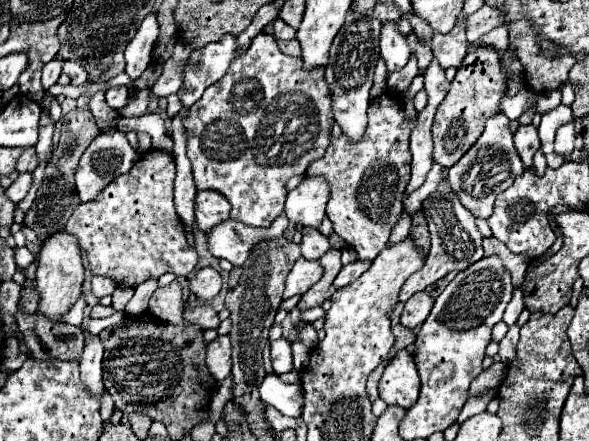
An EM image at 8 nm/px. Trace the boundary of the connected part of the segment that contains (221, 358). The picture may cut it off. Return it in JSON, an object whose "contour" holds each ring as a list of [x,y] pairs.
{"contour":[[[229,335],[217,337],[207,345],[207,367],[221,381],[231,375],[231,341]]]}

